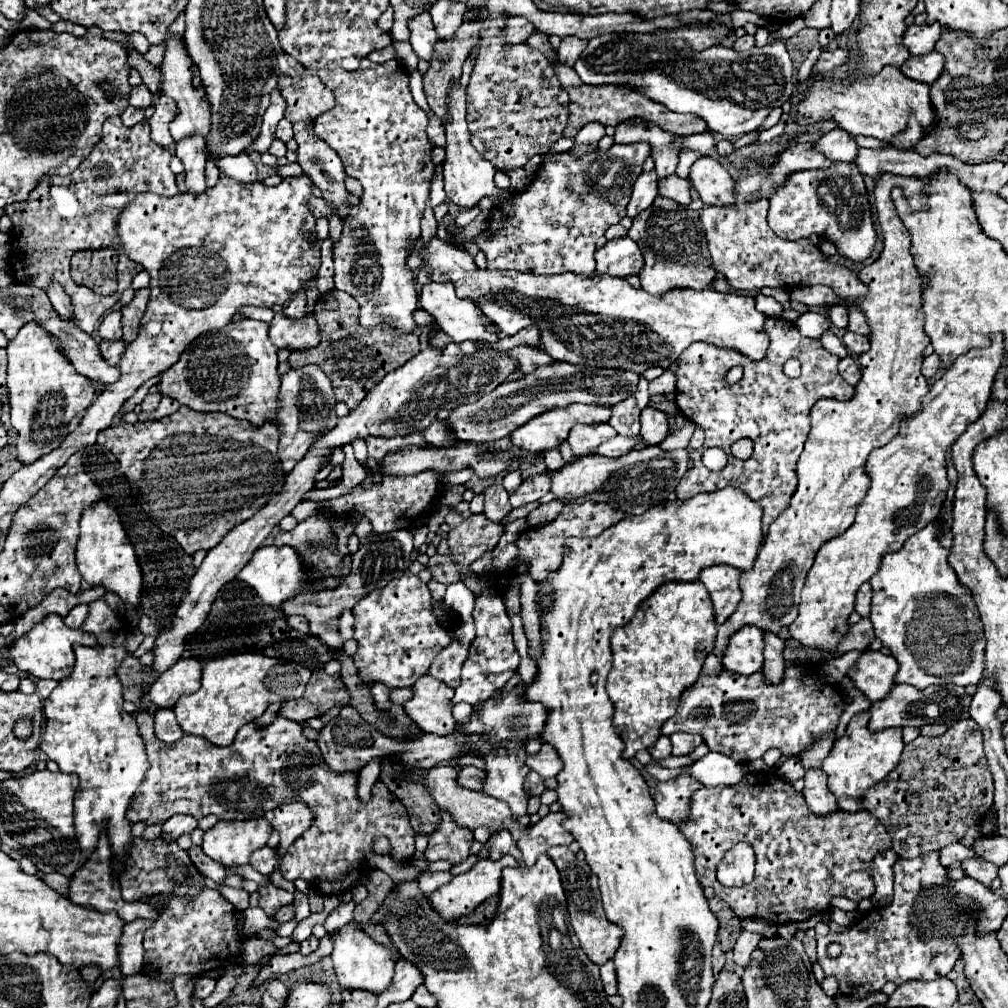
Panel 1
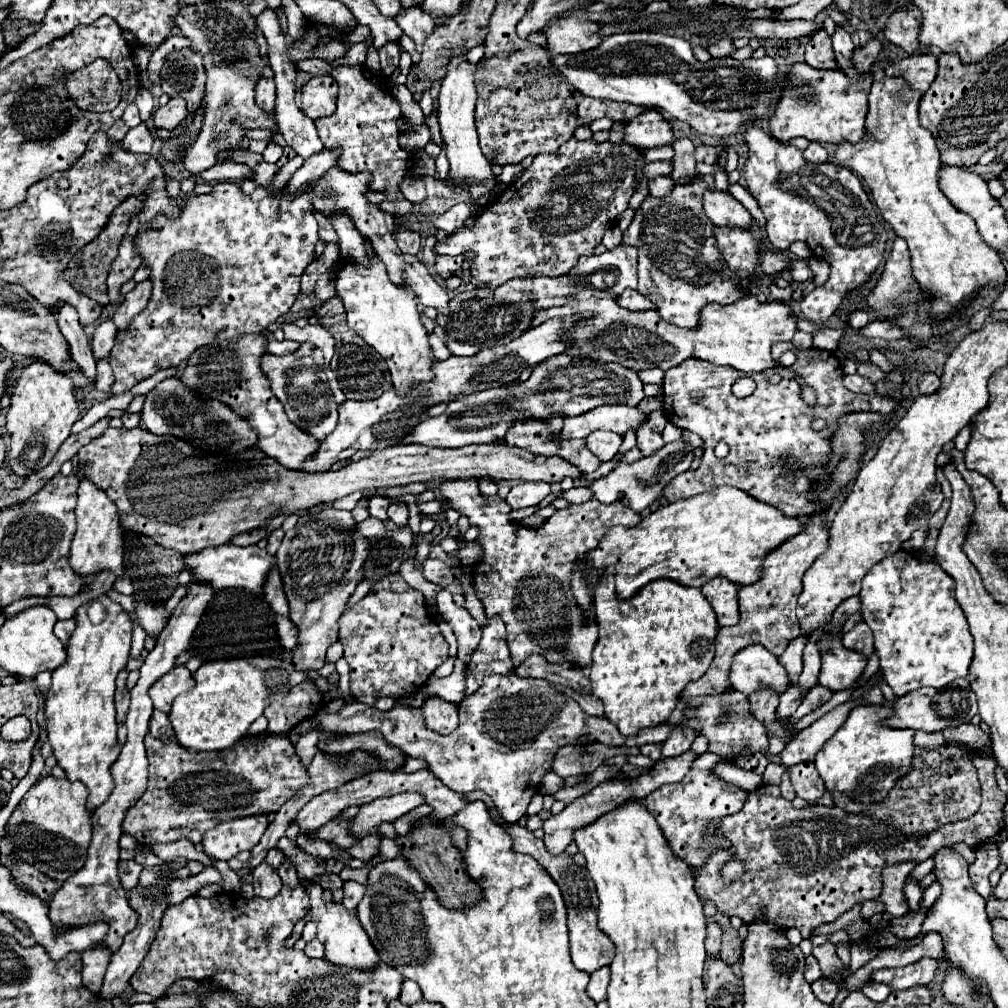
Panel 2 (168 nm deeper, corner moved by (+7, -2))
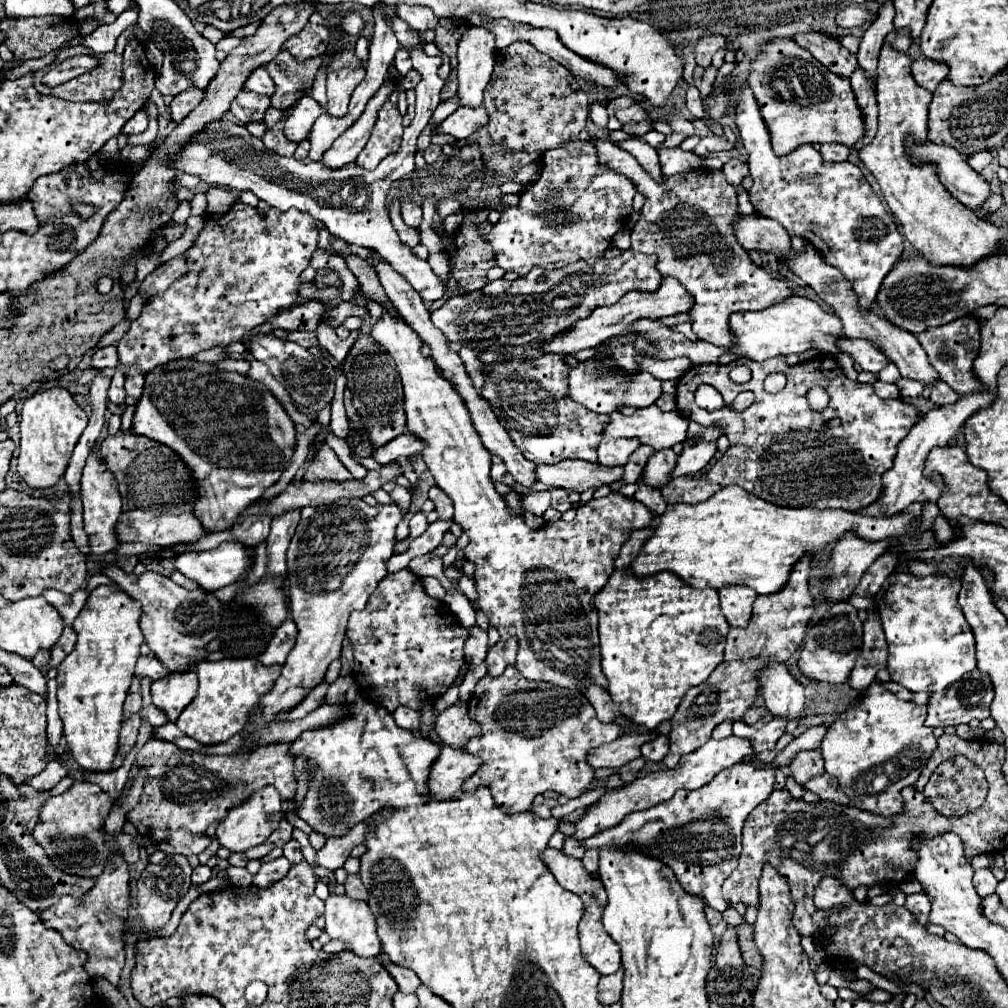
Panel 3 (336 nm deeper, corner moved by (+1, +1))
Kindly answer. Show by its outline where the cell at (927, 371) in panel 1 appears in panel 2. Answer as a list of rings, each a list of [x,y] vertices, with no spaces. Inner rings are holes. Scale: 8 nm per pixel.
[[[923,372],[919,376],[919,392],[921,394],[933,394],[939,390],[939,386],[941,386],[941,380],[933,372]]]

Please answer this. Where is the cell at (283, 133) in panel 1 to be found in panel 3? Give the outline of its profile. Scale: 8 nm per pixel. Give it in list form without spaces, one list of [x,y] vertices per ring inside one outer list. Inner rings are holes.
[[[241,91],[237,99],[231,103],[231,113],[243,123],[261,123],[265,117],[265,111],[269,109],[269,97],[257,95],[251,91]]]

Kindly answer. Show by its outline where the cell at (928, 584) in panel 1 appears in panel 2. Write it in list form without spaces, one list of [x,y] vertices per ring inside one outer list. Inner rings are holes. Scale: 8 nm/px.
[[[903,550],[875,564],[875,568],[871,568],[863,578],[863,588],[859,594],[861,614],[873,630],[883,678],[891,686],[895,696],[905,696],[907,692],[913,692],[921,686],[943,688],[955,678],[969,674],[969,664],[973,658],[973,636],[969,634],[965,614],[961,612],[953,594],[955,582],[939,568],[935,560],[921,562],[917,556]]]

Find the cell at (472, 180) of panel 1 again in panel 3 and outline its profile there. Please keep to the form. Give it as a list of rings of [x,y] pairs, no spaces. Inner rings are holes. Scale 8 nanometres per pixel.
[[[469,27],[469,33],[465,33],[465,37],[461,37],[459,51],[457,51],[457,59],[459,59],[459,75],[457,75],[457,79],[459,79],[459,89],[457,89],[459,107],[477,109],[483,105],[483,91],[491,79],[493,65],[495,65],[493,53],[495,53],[495,37],[487,29]]]

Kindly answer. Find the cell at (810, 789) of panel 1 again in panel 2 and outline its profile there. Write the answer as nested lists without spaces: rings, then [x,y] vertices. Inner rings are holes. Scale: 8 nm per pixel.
[[[801,762],[801,764],[791,766],[789,778],[791,778],[791,784],[793,784],[797,796],[811,804],[815,804],[815,800],[821,798],[825,792],[823,780],[813,762]]]

